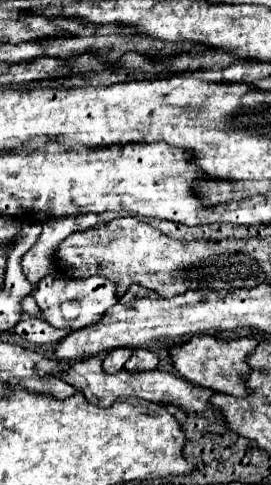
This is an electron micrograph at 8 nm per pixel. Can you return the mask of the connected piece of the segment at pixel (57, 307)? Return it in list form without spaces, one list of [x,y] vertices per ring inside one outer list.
[[[50,274],[42,278],[38,284],[34,284],[32,296],[36,298],[42,310],[42,316],[46,318],[48,324],[52,324],[54,328],[78,330],[78,328],[96,324],[108,312],[108,308],[112,308],[118,302],[114,290],[116,286],[112,286],[112,282],[108,282],[108,278],[104,276],[90,276],[84,280],[74,280],[74,278]]]

